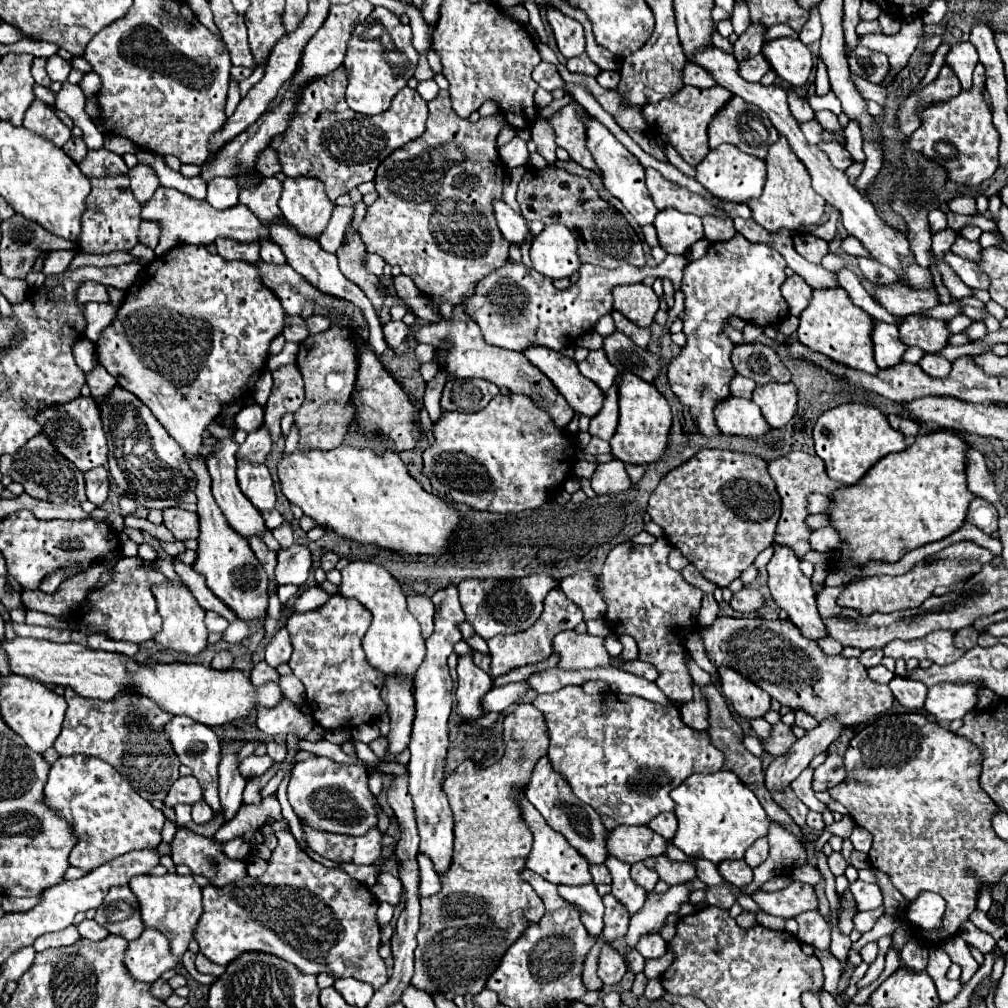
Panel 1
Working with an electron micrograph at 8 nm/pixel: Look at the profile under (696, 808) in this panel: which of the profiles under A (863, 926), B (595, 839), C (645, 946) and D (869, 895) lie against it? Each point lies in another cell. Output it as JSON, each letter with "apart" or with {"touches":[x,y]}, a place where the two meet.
{"A":"apart","B":"apart","C":"apart","D":"apart"}

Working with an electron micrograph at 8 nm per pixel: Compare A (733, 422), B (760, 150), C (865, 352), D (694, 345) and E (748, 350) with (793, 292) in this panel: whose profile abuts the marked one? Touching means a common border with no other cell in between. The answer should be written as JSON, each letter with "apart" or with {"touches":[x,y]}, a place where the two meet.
{"A":"apart","B":"apart","C":{"touches":[808,302]},"D":{"touches":[784,296]},"E":"apart"}

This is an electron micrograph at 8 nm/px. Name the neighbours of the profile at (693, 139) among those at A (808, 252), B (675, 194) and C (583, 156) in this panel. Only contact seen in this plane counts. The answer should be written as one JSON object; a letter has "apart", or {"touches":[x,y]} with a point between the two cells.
{"A":"apart","B":"apart","C":"apart"}

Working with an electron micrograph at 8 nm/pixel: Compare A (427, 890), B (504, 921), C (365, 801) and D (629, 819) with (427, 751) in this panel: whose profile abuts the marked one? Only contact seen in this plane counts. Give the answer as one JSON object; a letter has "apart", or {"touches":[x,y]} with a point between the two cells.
{"A":{"touches":[431,863]},"B":{"touches":[453,825]},"C":"apart","D":"apart"}

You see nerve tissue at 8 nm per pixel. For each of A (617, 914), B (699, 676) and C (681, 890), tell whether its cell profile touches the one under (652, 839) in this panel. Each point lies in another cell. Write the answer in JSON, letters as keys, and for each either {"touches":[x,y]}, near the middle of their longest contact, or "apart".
{"A":"apart","B":"apart","C":"apart"}

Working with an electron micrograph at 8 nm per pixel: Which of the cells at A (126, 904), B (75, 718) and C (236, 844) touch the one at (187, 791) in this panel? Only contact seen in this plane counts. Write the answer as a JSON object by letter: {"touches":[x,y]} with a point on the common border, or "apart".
{"A":"apart","B":{"touches":[169,789]},"C":"apart"}

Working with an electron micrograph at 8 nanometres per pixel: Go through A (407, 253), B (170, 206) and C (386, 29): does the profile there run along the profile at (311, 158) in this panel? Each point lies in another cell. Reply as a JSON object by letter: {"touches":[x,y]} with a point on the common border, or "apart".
{"A":{"touches":[405,143]},"B":"apart","C":{"touches":[360,112]}}

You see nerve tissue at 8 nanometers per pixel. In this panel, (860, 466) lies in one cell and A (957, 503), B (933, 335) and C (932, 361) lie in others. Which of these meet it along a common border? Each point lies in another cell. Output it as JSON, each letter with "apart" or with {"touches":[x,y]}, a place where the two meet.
{"A":{"touches":[873,465]},"B":"apart","C":"apart"}

